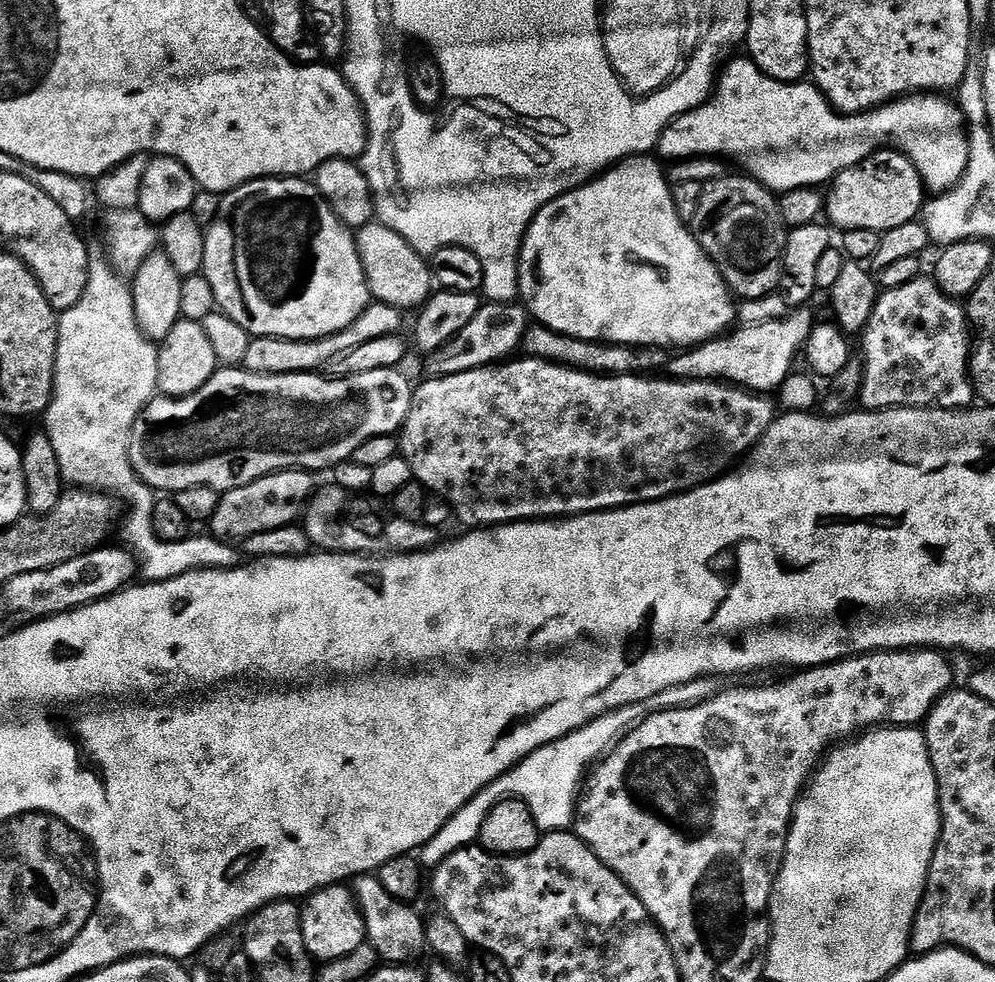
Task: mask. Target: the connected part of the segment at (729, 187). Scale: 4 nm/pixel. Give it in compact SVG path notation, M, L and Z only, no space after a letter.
M725 174L704 185L702 202L698 202L698 211L694 214L690 227L704 253L716 263L716 269L722 274L733 297L741 301L760 300L771 292L773 295L780 287L780 259L784 257L786 225L780 219L779 199L751 176L739 175Z

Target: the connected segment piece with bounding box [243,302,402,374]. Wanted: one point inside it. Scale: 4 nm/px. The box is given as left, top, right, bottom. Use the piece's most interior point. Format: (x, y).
(268, 354)

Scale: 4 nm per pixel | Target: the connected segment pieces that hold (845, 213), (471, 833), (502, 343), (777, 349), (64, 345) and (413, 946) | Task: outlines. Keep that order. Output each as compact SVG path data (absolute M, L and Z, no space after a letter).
M878 150L860 164L839 172L836 179L831 181L828 190L827 219L844 232L874 230L883 234L894 230L894 226L906 226L906 222L921 215L926 203L924 179L918 174L914 162L910 162L908 156L895 150Z
M631 704L613 712L606 712L596 720L590 721L586 726L566 734L566 738L558 738L554 742L534 750L534 754L526 757L521 764L511 768L505 776L499 776L493 784L486 786L474 798L470 798L470 802L466 802L466 806L462 806L462 810L458 810L458 814L454 814L454 818L450 818L446 822L446 826L442 826L442 830L438 830L438 834L434 834L434 838L430 838L430 842L426 842L424 847L419 849L420 863L424 865L425 869L434 870L443 860L450 858L450 854L475 845L480 838L482 822L486 822L486 814L490 814L490 810L494 810L494 806L498 806L500 800L515 798L526 802L526 806L530 806L530 814L534 814L534 822L538 822L541 833L563 832L571 829L576 818L576 801L590 769L597 762L603 760L615 748L616 743L628 733L628 729L635 728L645 715L644 704Z
M481 303L478 314L446 342L438 350L427 353L424 359L424 376L429 380L437 380L443 376L453 376L469 372L475 368L486 368L493 364L507 361L517 355L518 349L523 345L524 335L530 327L530 313L519 303L493 304Z
M811 307L797 308L791 314L781 320L764 320L761 324L748 324L745 328L737 327L727 334L708 340L704 344L697 344L691 350L681 351L667 361L666 372L669 377L681 380L719 380L734 384L738 388L746 388L749 392L757 394L775 393L786 382L786 378L792 375L797 367L796 356L803 353L804 343L810 338L810 334L816 329L818 317L812 313Z
M92 246L89 247L88 250L88 281L86 282L86 290L82 294L82 298L78 298L78 302L74 307L70 310L66 310L58 320L58 327L60 333L58 334L58 350L56 351L56 373L54 374L54 386L52 387L52 401L50 402L50 406L48 407L48 411L43 413L42 421L44 420L44 424L42 424L43 431L48 433L48 437L50 438L50 442L54 445L54 454L58 454L58 466L62 470L62 478L64 479L65 485L68 486L75 486L78 488L87 488L89 490L95 490L97 492L106 492L111 494L117 501L123 502L125 500L128 503L128 517L124 520L124 540L123 543L127 545L129 549L134 553L137 561L138 561L138 572L141 577L145 581L148 582L155 582L158 580L169 580L170 578L178 578L182 574L186 574L187 572L193 572L194 570L198 570L199 568L238 568L241 567L242 564L242 552L239 547L235 543L232 542L221 542L219 539L216 538L207 538L208 540L203 540L202 537L193 535L191 538L184 541L183 544L179 546L173 546L170 542L162 542L157 536L154 534L154 522L152 521L152 511L154 510L154 506L156 505L156 501L158 499L157 493L153 491L153 489L149 488L147 484L144 483L143 480L140 479L140 476L134 469L132 469L132 463L130 462L130 454L128 453L128 447L130 446L130 434L132 433L132 427L134 426L134 422L138 418L138 414L140 411L147 406L148 403L152 401L152 397L157 395L160 383L158 382L158 370L160 369L160 354L157 348L157 345L153 343L153 341L149 340L147 336L145 336L144 331L140 329L138 326L138 322L136 321L136 315L134 314L134 298L132 297L132 290L129 284L129 281L125 279L124 276L119 274L109 263L108 257L105 253L105 249L103 247Z
M379 875L355 877L354 891L366 922L367 943L374 946L381 961L388 966L408 966L426 952L426 920L420 917L411 904L396 900L394 894L382 886Z

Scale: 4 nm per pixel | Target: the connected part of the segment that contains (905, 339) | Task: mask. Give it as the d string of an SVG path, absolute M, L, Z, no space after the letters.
M917 278L906 282L906 286L898 286L881 291L876 299L874 314L870 314L870 322L864 327L862 341L864 340L864 356L862 363L864 373L862 374L862 386L860 387L860 399L858 401L861 409L869 412L881 412L887 408L954 408L957 410L967 410L973 407L974 393L972 391L972 382L968 375L966 361L970 355L970 325L966 319L966 308L959 299L946 295L935 279Z

